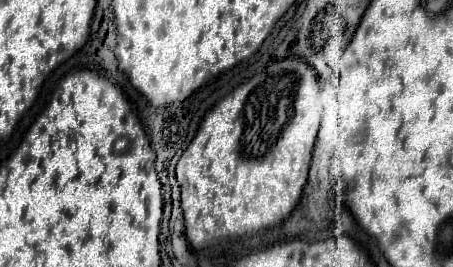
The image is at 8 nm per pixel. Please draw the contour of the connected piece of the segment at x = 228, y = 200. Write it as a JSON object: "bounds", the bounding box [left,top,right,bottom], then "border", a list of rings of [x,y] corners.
{"bounds":[175,56,321,250],"border":[[[291,56],[265,66],[265,72],[255,74],[243,82],[243,86],[237,86],[205,114],[191,146],[187,146],[175,168],[175,178],[181,186],[185,234],[191,248],[201,250],[223,238],[253,234],[273,226],[293,212],[307,182],[321,118],[319,106],[319,84],[313,68],[299,56]]]}

